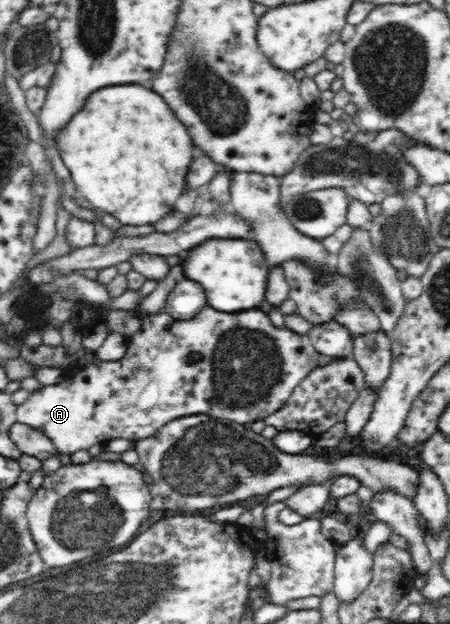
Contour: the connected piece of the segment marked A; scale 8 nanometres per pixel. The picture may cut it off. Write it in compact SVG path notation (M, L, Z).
M207 305L190 319L175 320L166 311L139 315L141 329L127 339L128 348L121 359L98 360L58 384L33 391L25 403L17 406L18 422L42 431L57 450L67 454L88 450L111 439L129 439L135 443L153 436L167 423L197 412L237 424L252 424L261 420L265 411L273 411L277 403L285 403L285 395L290 395L301 379L309 375L313 363L332 358L317 351L308 334L276 327L261 309L225 312Z

